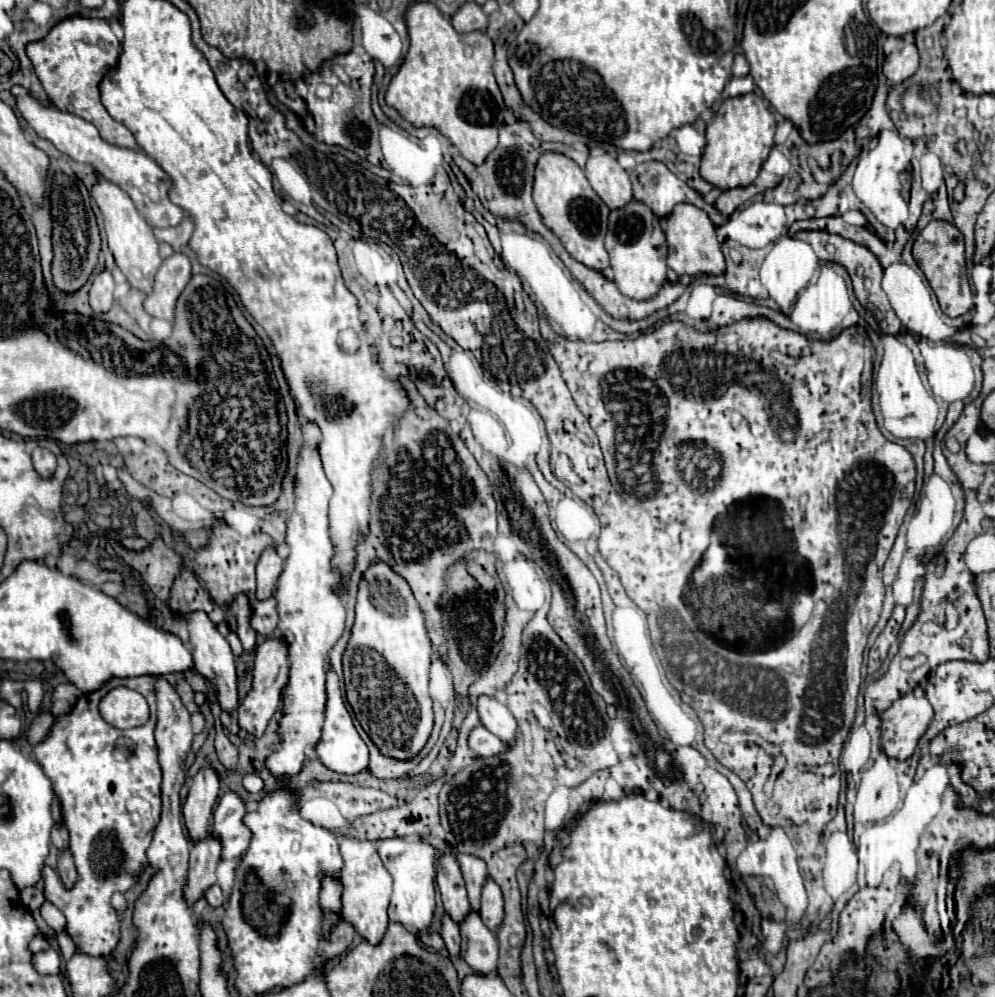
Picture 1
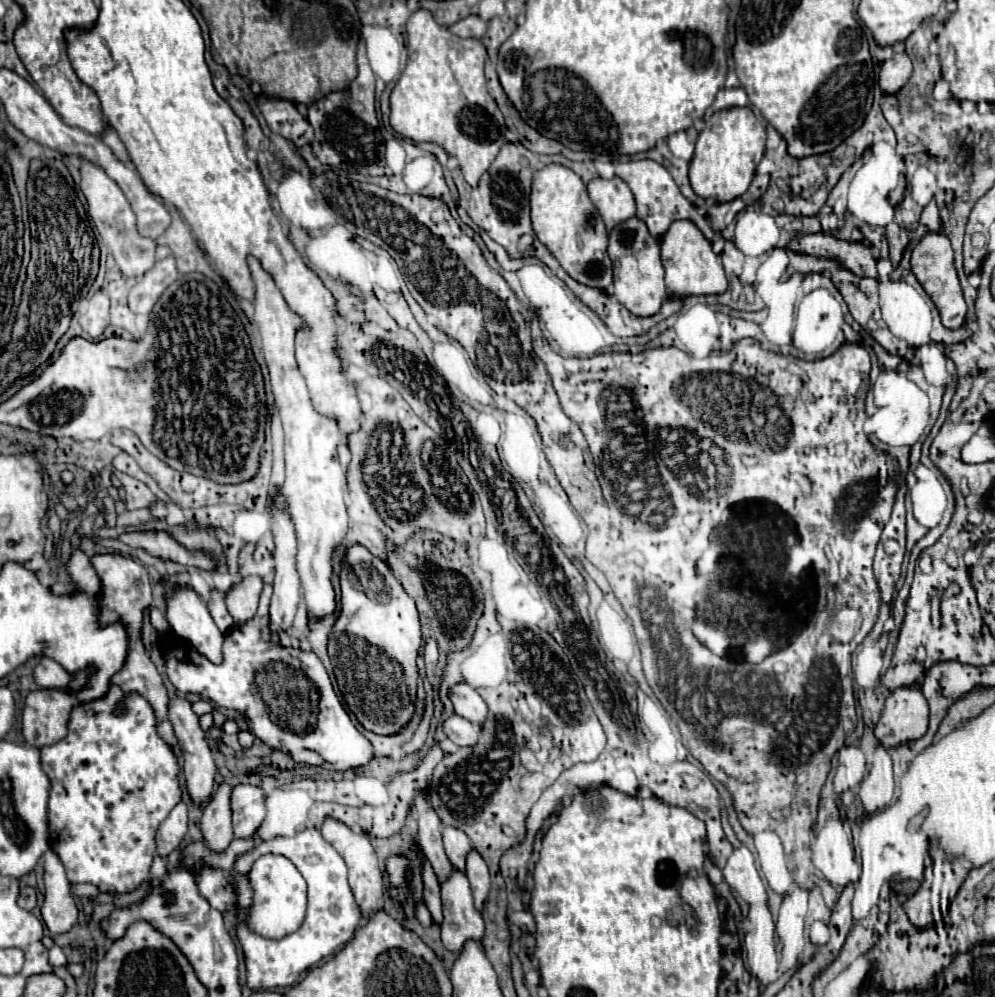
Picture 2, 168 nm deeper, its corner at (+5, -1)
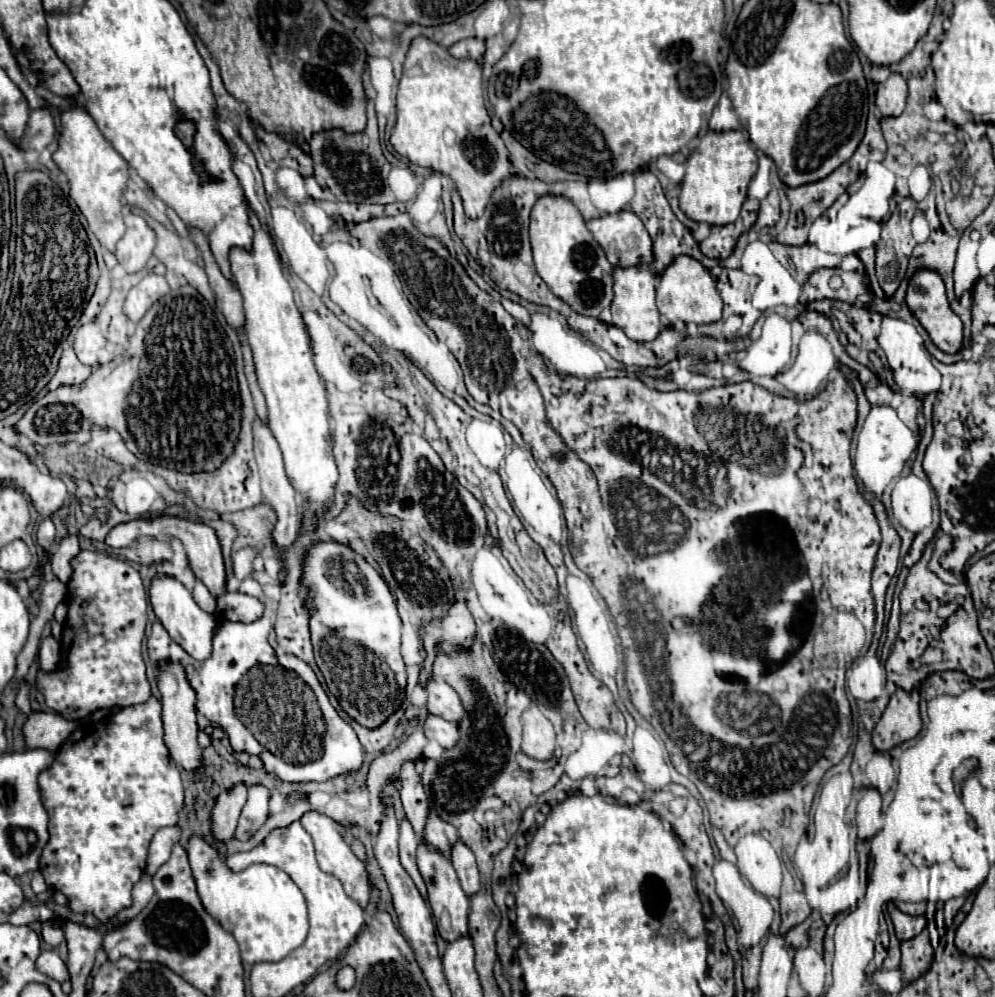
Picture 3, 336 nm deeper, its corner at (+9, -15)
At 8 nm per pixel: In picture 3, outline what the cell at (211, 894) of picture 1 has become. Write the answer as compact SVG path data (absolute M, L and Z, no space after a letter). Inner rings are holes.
M190 836L186 850L206 912L234 936L248 966L278 962L306 940L306 900L286 872L268 864L252 864L242 872L232 872L202 836Z

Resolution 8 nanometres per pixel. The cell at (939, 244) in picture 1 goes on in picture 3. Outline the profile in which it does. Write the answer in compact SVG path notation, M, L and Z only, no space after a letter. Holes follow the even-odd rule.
M920 270L912 276L906 292L906 304L912 312L914 318L922 324L922 328L928 332L930 340L946 354L956 354L962 348L962 322L960 318L952 312L948 300L946 300L946 290L942 278L934 270Z

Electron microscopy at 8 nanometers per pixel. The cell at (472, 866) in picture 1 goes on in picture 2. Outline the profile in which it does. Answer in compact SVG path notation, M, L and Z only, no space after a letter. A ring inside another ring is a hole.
M444 828L444 850L446 850L446 856L450 858L452 866L458 870L458 872L464 872L464 864L466 864L466 854L470 854L472 850L472 844L468 840L468 836L464 832L460 832L458 828Z

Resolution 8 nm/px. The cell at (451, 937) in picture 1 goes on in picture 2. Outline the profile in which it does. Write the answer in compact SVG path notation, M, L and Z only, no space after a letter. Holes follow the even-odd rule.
M424 860L422 864L422 876L424 876L424 904L428 906L434 924L442 924L442 902L440 902L440 884L434 876L434 870Z

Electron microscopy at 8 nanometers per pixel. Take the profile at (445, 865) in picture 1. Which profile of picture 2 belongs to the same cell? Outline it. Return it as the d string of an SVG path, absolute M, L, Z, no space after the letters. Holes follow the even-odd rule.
M418 794L414 800L414 810L418 816L418 844L422 848L424 858L432 864L436 878L442 882L446 882L446 878L450 878L450 874L454 872L454 866L450 864L450 860L446 858L444 846L442 846L442 822L436 816L436 812L432 810L426 794Z

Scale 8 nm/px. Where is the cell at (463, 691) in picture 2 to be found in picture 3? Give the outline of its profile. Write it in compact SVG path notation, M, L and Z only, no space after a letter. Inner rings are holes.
M438 678L428 680L424 688L428 692L428 702L426 702L428 712L458 724L458 720L464 716L464 708L460 704L460 698L454 692L454 688L448 686L444 680L438 680Z

